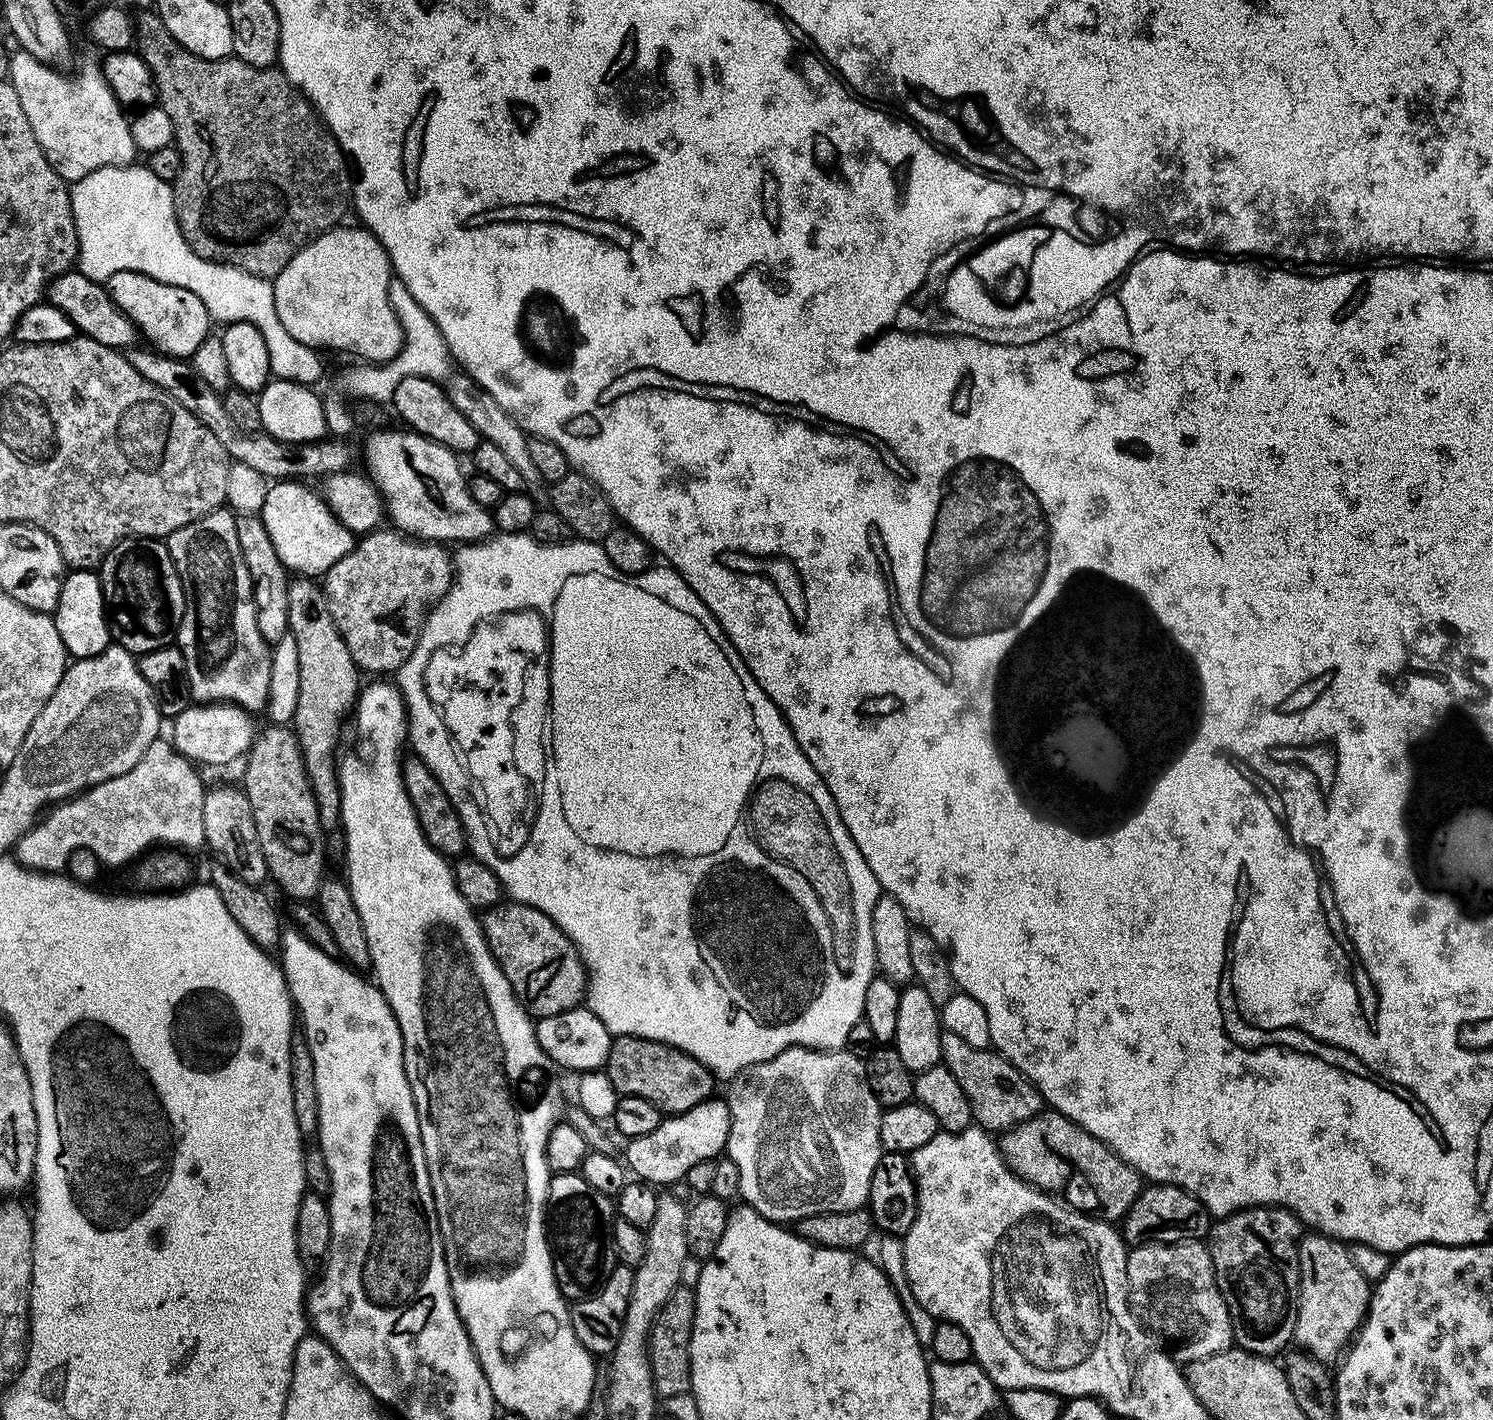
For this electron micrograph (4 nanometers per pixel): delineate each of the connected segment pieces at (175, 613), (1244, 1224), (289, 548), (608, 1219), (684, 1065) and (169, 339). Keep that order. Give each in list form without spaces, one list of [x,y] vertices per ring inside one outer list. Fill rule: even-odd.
[[[133,536],[118,541],[104,561],[98,566],[100,584],[104,587],[104,602],[110,617],[110,632],[115,643],[133,654],[143,654],[150,650],[167,648],[180,632],[184,617],[184,583],[168,553],[168,545],[163,539],[150,536]]]
[[[1279,1206],[1242,1208],[1229,1216],[1219,1217],[1208,1229],[1208,1253],[1212,1259],[1220,1293],[1224,1295],[1224,1301],[1230,1310],[1235,1347],[1259,1356],[1276,1358],[1289,1347],[1288,1343],[1293,1343],[1296,1334],[1296,1299],[1300,1293],[1296,1246],[1301,1235],[1302,1225],[1295,1212],[1289,1212],[1288,1209]]]
[[[295,479],[273,483],[258,514],[266,526],[266,534],[270,534],[270,542],[274,542],[278,558],[282,558],[289,573],[320,578],[354,547],[354,533],[338,522],[319,491],[311,492],[304,484],[307,483]]]
[[[579,1171],[557,1172],[548,1182],[548,1206],[546,1209],[546,1231],[548,1246],[552,1249],[552,1265],[560,1292],[565,1300],[579,1302],[593,1296],[596,1289],[608,1280],[618,1263],[612,1245],[612,1225],[614,1223],[614,1204],[606,1194],[594,1190],[590,1182],[580,1177]]]
[[[618,1036],[613,1039],[606,1071],[614,1090],[621,1096],[646,1098],[654,1102],[661,1114],[676,1116],[693,1110],[703,1100],[713,1099],[712,1087],[718,1084],[717,1077],[698,1058],[686,1054],[681,1048],[647,1040],[641,1036]]]
[[[119,272],[106,281],[109,296],[113,302],[132,319],[132,323],[148,340],[153,340],[155,347],[163,352],[165,356],[179,356],[181,358],[191,358],[195,351],[202,345],[204,339],[210,335],[208,327],[214,324],[209,316],[206,306],[202,306],[202,298],[190,290],[182,290],[178,286],[170,286],[166,282],[158,282],[146,274],[140,272]]]

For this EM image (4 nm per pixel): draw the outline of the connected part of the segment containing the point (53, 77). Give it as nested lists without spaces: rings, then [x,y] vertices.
[[[26,51],[12,52],[10,82],[18,94],[18,102],[22,102],[22,110],[26,110],[26,118],[30,122],[30,130],[34,130],[34,138],[38,138],[46,158],[57,174],[65,182],[75,182],[99,168],[133,163],[138,153],[134,146],[132,126],[129,117],[120,113],[122,105],[112,93],[104,73],[95,67],[86,69],[81,76],[63,76],[56,71],[60,70],[53,65],[43,64]]]

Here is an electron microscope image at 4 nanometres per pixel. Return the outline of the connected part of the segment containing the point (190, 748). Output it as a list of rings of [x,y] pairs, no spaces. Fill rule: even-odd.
[[[190,704],[173,719],[170,738],[174,749],[193,763],[224,766],[247,755],[255,740],[256,726],[252,720],[253,717],[236,704]]]

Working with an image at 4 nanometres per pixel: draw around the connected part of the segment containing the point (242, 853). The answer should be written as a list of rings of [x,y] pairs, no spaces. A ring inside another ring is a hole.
[[[220,784],[217,788],[209,787],[205,791],[202,802],[202,830],[207,851],[212,851],[217,861],[227,864],[229,870],[242,882],[260,886],[263,885],[263,880],[269,879],[266,858],[262,858],[262,846],[258,842],[258,830],[254,826],[254,810],[250,810],[250,798],[243,787]]]

